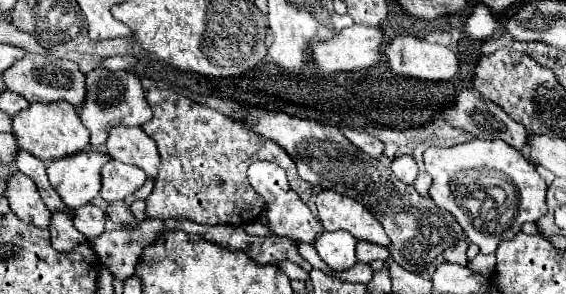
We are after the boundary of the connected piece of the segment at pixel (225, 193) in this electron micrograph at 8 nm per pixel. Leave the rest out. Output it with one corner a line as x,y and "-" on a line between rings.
151,87
151,89
147,89
145,95
153,109
153,119
149,123
145,123
143,131
157,143
157,149
161,155
161,167
159,167
159,175
155,179
155,187
153,187
151,195
145,199
145,203
147,203
145,213
149,219
189,219
189,221
203,223
203,225
221,225
221,223
247,225
247,223
259,219
261,213
265,211
265,201
261,199
261,195
257,195
253,191
253,187
249,187
249,181
245,175
247,167
255,161
271,161
271,163
277,163
279,167
283,167
287,171
291,189
301,197
303,203
309,201
311,183
305,183
297,175
297,167
295,167
293,159
289,157
289,153
285,153
283,147
277,147
277,143
273,143
271,139
265,139
265,137
257,135
257,131
253,131
245,123
239,123
215,109
199,105
183,95
177,95
171,89

